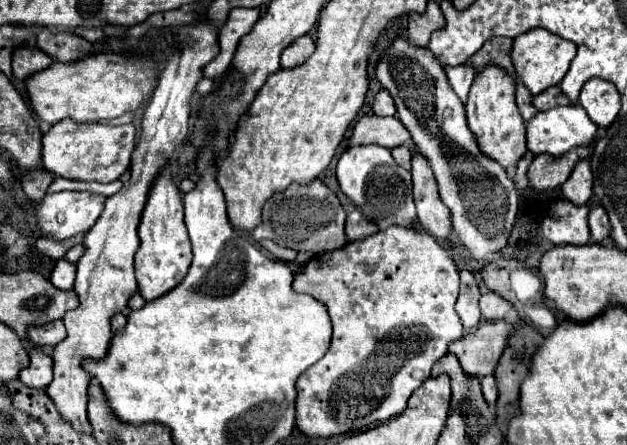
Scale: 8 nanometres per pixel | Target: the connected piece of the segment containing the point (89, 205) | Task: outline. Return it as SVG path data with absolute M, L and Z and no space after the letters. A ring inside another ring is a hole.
M91 192L45 194L43 202L35 204L35 216L45 236L65 240L89 232L103 212L105 200L101 194Z

